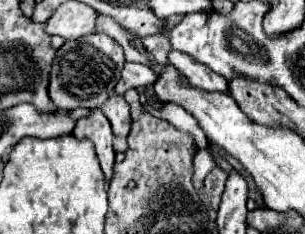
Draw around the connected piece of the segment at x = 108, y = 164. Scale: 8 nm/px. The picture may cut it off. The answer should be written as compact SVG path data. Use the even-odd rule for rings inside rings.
M92 110L92 114L88 118L78 120L78 124L74 128L74 136L78 140L82 140L82 138L92 140L100 166L102 166L102 172L108 182L114 174L114 148L112 148L114 134L112 134L108 118L100 110Z

